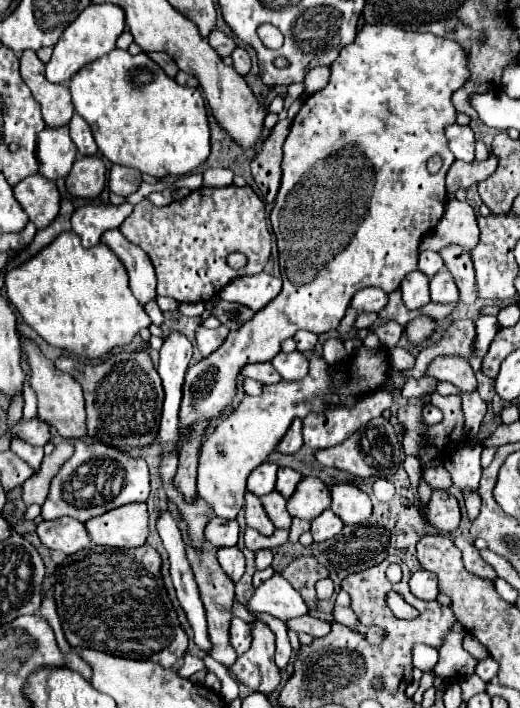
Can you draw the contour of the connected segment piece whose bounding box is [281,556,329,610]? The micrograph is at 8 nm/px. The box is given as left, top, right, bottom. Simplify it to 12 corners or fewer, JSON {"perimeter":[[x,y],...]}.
{"perimeter":[[313,556],[295,558],[281,576],[309,610],[319,598],[315,582],[329,572]]}

